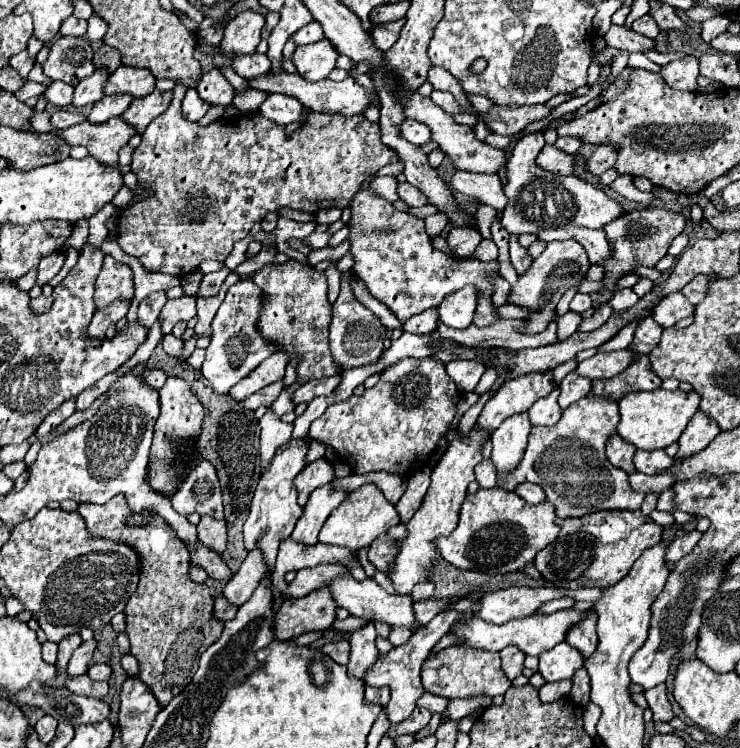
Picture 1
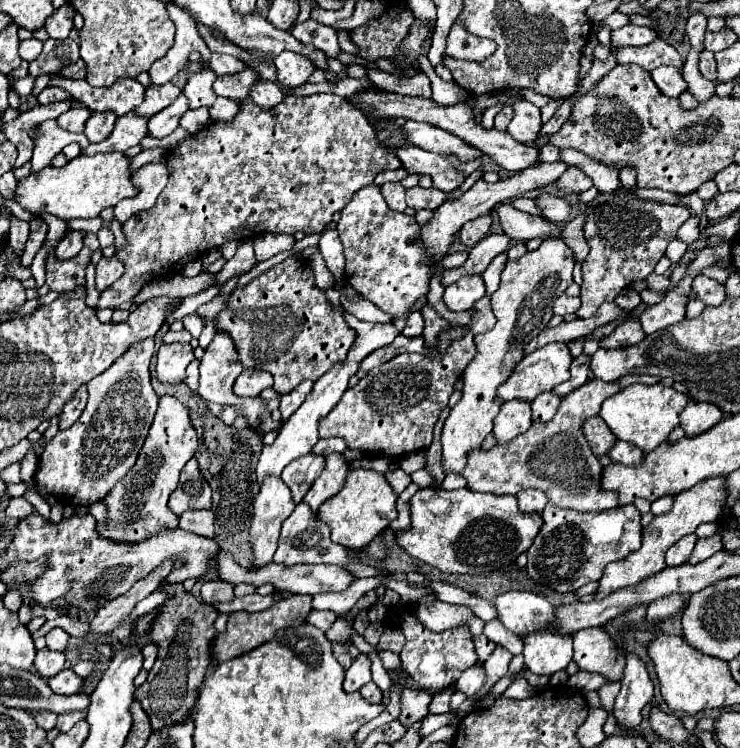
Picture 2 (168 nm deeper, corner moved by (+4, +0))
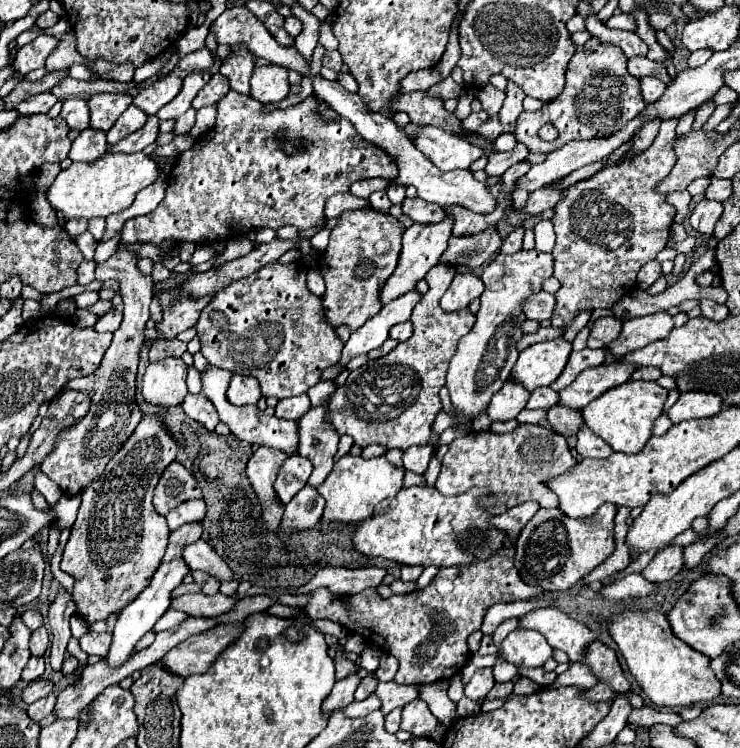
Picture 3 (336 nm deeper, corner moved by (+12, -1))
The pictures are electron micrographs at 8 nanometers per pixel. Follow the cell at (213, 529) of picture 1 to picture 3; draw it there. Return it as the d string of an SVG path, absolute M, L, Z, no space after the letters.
M196 498L196 500L182 502L180 506L176 506L176 510L170 510L166 514L166 520L170 530L176 530L186 522L202 522L204 514L206 514L206 504L202 498Z

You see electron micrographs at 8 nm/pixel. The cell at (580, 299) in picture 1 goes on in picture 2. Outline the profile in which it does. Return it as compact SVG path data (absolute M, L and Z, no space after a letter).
M560 295L554 301L554 313L556 315L568 315L568 313L576 313L576 309L580 309L580 297L568 297L568 295Z

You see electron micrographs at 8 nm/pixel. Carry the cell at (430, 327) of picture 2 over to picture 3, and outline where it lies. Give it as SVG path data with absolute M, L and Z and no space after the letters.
M434 266L426 274L430 290L414 306L410 316L414 326L412 336L398 344L390 354L378 360L368 360L358 370L352 370L346 384L336 388L336 394L332 394L328 402L328 414L340 436L352 436L354 444L362 448L368 444L382 444L400 450L408 450L414 444L438 446L440 436L432 430L436 414L442 410L438 392L446 384L446 370L456 352L456 344L476 322L476 316L466 308L446 312L438 306L440 296L450 286L454 274L456 270L452 266Z

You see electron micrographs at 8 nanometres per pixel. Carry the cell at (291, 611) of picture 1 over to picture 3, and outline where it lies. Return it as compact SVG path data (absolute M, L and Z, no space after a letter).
M224 624L206 634L196 634L184 640L184 644L172 648L158 664L180 678L204 674L218 654L238 638L240 630L240 624Z

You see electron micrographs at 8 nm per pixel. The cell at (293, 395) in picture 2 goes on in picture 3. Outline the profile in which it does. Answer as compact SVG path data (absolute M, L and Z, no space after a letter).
M300 394L300 396L280 400L276 406L276 416L286 418L286 420L300 420L308 408L310 408L308 394Z

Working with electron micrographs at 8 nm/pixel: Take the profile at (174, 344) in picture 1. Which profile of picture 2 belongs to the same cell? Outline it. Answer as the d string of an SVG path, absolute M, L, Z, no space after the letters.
M170 343L158 349L156 377L162 383L180 383L186 379L186 367L194 359L194 349L190 343Z

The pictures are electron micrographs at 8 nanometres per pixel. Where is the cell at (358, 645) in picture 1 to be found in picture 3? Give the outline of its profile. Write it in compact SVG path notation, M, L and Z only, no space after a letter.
M352 674L344 680L338 680L330 692L330 696L324 700L324 714L332 714L338 708L346 708L354 700L354 690L360 684L360 676Z

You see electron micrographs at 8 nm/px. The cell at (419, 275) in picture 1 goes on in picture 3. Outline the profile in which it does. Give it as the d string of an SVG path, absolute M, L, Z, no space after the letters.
M376 210L344 212L338 218L328 248L318 262L320 274L326 282L326 292L322 296L324 318L330 326L348 326L350 332L354 332L364 326L372 314L380 312L378 292L398 264L402 234L404 228L394 216L380 214Z

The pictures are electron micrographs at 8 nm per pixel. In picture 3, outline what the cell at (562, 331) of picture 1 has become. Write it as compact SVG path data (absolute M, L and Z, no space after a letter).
M562 336L528 346L524 352L520 352L518 362L512 370L512 378L524 384L528 392L540 386L550 386L564 370L570 352L572 344Z

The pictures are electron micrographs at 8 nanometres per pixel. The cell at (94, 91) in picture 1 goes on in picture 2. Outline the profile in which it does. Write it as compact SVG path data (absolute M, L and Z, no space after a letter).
M66 99L66 101L56 101L56 103L50 103L50 105L36 105L34 109L28 109L24 111L16 121L10 121L2 127L4 135L8 137L8 141L12 141L18 149L18 159L16 159L16 165L14 167L20 167L24 165L30 157L32 157L32 149L34 149L34 143L30 143L30 129L34 125L40 125L48 119L56 119L60 117L62 113L66 113L70 107L72 107L72 101L74 99Z

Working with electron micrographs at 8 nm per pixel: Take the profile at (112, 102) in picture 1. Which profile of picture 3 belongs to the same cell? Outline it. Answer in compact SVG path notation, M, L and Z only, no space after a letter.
M84 130L80 136L72 142L68 158L72 162L96 162L102 154L106 154L106 134L102 130Z

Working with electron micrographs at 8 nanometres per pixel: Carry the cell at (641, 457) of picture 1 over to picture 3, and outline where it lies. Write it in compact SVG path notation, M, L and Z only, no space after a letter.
M580 426L578 430L578 444L576 444L576 452L582 458L608 458L612 454L612 450L606 446L606 442L602 438L598 438L596 434L592 434L592 430L588 430L588 426Z

